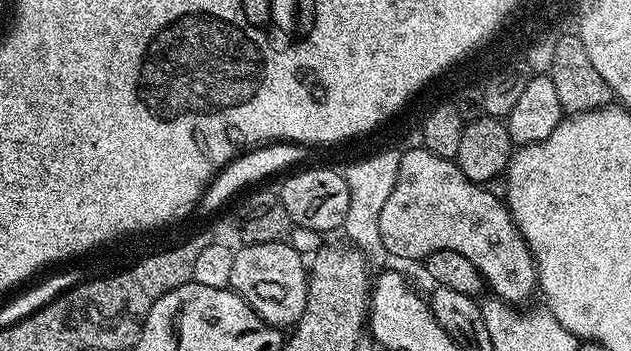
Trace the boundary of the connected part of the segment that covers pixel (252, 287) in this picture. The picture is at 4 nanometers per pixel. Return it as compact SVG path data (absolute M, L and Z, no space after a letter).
M289 242L246 244L234 251L231 262L229 287L249 303L251 310L255 310L265 324L282 330L297 323L307 302L307 260L291 245Z

